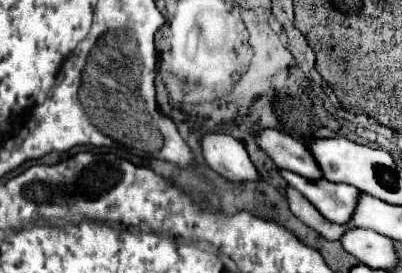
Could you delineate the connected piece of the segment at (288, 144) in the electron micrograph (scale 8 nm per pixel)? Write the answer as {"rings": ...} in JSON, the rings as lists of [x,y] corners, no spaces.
{"rings":[[[267,128],[267,130],[259,130],[255,134],[255,142],[275,162],[277,168],[291,170],[309,180],[321,178],[321,170],[315,164],[313,156],[305,148],[305,144],[301,144],[293,136]]]}

